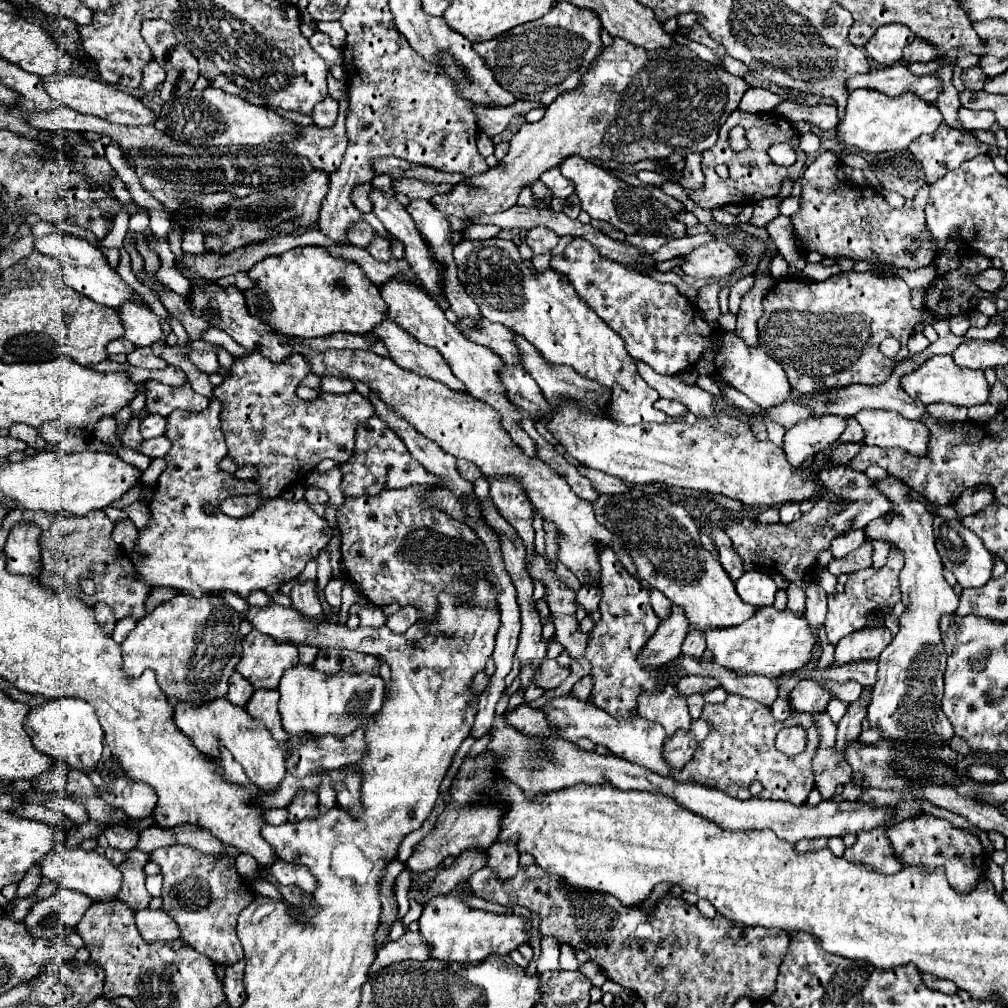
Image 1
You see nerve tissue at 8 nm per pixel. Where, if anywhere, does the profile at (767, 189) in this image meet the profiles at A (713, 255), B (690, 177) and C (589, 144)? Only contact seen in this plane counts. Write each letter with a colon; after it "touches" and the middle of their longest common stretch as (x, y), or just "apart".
A: apart
B: touches (702, 175)
C: touches (719, 130)

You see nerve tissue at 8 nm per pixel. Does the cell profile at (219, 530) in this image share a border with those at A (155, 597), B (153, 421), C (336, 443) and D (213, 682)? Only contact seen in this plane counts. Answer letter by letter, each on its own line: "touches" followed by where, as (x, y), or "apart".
A: touches (165, 587)
B: touches (165, 426)
C: touches (220, 424)
D: touches (197, 597)

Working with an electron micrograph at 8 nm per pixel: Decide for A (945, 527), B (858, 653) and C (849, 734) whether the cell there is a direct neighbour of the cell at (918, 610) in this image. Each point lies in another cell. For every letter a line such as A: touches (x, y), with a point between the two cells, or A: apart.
A: touches (935, 546)
B: touches (885, 647)
C: touches (869, 702)

